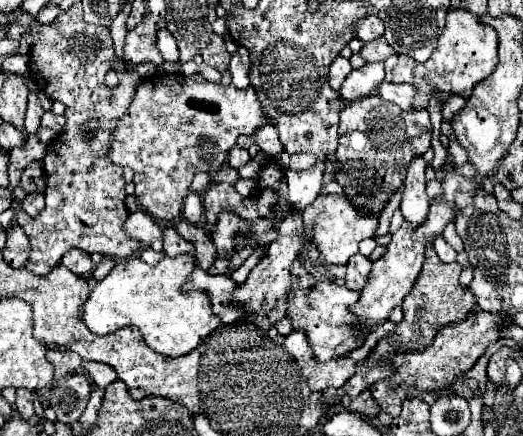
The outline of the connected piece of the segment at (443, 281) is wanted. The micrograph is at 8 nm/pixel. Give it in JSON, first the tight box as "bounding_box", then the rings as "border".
{"bounding_box":[374,247,474,359],"border":[[[432,247],[426,251],[424,269],[418,275],[412,291],[404,297],[404,303],[402,303],[404,319],[398,323],[398,327],[396,327],[396,331],[392,335],[388,335],[386,339],[378,341],[376,351],[374,351],[376,359],[380,359],[388,351],[392,351],[396,345],[402,345],[408,351],[424,349],[426,345],[430,345],[430,341],[436,337],[436,333],[444,325],[450,325],[450,323],[460,321],[460,319],[466,317],[466,313],[474,307],[474,299],[470,297],[468,289],[462,289],[458,285],[460,271],[462,271],[462,267],[458,263],[454,263],[454,265],[442,263]]]}

